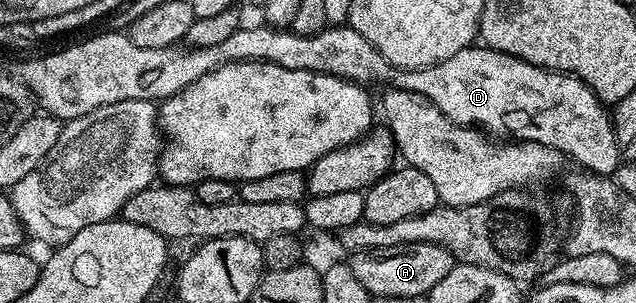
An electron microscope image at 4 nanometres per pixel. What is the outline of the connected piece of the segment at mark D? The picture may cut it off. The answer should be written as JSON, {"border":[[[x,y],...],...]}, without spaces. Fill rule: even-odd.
{"border":[[[265,23],[259,25],[243,24],[236,31],[232,31],[232,35],[228,39],[223,39],[221,43],[215,43],[212,47],[183,47],[181,44],[169,45],[167,49],[145,49],[144,47],[136,47],[136,43],[132,43],[132,39],[122,31],[109,31],[110,33],[102,33],[99,37],[90,37],[87,41],[82,41],[79,45],[70,45],[67,49],[62,49],[59,53],[50,53],[47,57],[34,57],[31,61],[26,61],[16,70],[17,76],[24,82],[36,98],[37,104],[41,106],[45,112],[61,119],[63,122],[76,119],[80,115],[88,115],[92,111],[96,111],[100,107],[108,107],[112,103],[120,103],[128,99],[144,99],[145,101],[154,101],[155,99],[165,99],[176,95],[180,91],[184,91],[184,87],[188,87],[192,83],[196,83],[200,79],[204,79],[204,75],[208,75],[208,71],[216,71],[216,67],[227,65],[233,61],[267,61],[276,67],[288,67],[292,71],[312,71],[313,73],[327,73],[333,77],[339,77],[345,81],[352,81],[356,85],[370,87],[373,81],[383,81],[381,84],[386,87],[395,89],[403,89],[404,91],[412,91],[416,95],[424,95],[430,101],[430,104],[435,105],[440,111],[444,111],[444,115],[448,119],[452,119],[457,125],[468,125],[477,127],[479,130],[485,131],[487,134],[493,135],[498,139],[513,139],[515,141],[531,141],[532,143],[544,143],[548,147],[552,147],[556,151],[560,151],[567,158],[570,157],[574,161],[579,161],[582,164],[583,170],[599,175],[614,175],[618,169],[618,153],[620,157],[620,146],[618,144],[618,133],[614,129],[614,118],[611,110],[602,104],[602,101],[593,91],[588,88],[579,77],[572,77],[568,73],[556,73],[552,69],[541,69],[527,61],[521,61],[515,57],[509,57],[506,53],[498,53],[494,49],[485,47],[471,47],[464,51],[456,51],[456,55],[452,55],[452,59],[444,59],[435,65],[429,65],[423,69],[397,69],[395,65],[390,65],[388,59],[384,59],[384,55],[380,55],[380,51],[376,51],[376,47],[372,47],[372,43],[368,43],[368,39],[364,39],[364,35],[360,35],[360,31],[351,29],[349,24],[342,24],[337,27],[327,27],[322,29],[316,35],[296,35],[289,28],[275,27]]]}

